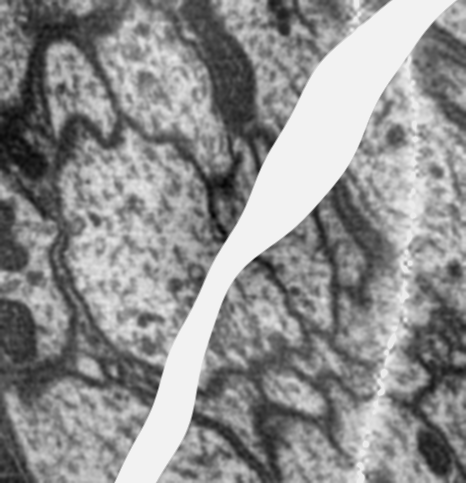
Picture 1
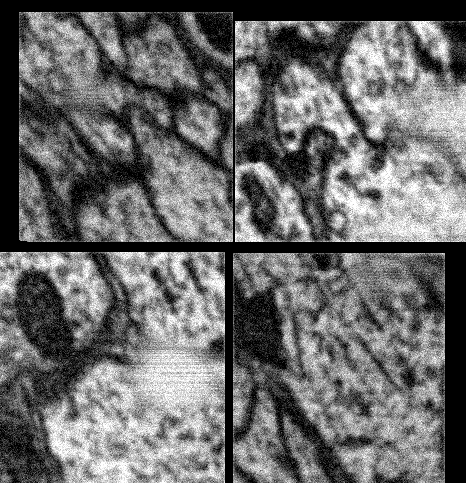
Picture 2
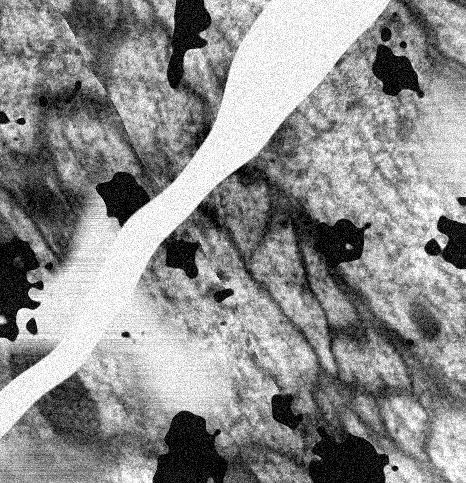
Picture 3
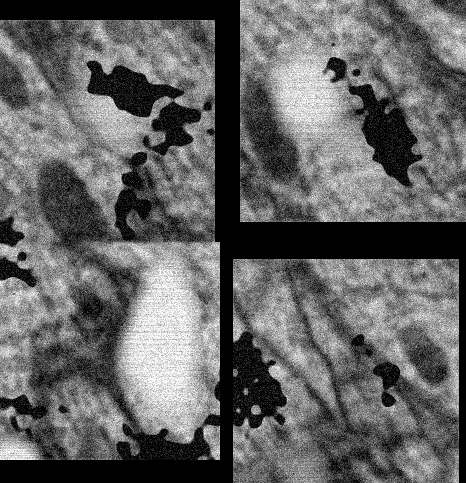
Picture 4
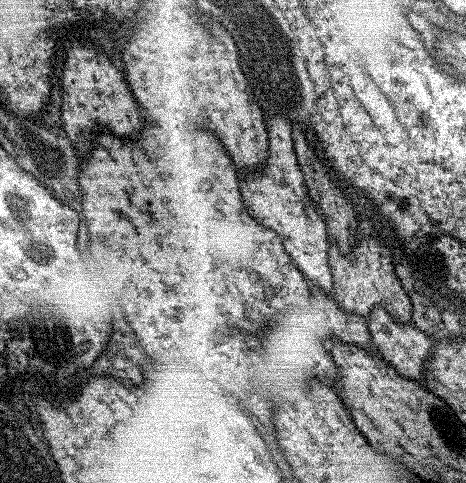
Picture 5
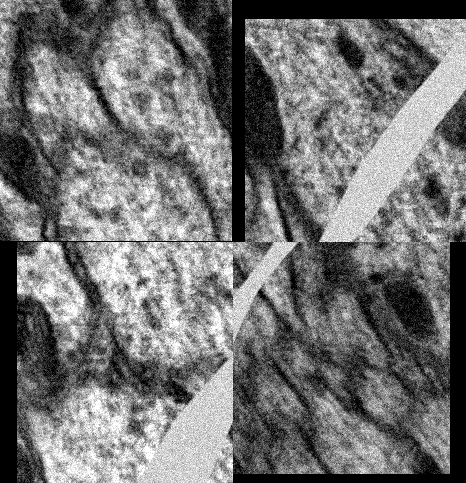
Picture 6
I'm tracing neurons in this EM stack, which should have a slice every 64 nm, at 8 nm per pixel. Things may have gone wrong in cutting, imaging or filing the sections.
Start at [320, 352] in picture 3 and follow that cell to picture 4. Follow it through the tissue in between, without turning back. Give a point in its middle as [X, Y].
[274, 315]

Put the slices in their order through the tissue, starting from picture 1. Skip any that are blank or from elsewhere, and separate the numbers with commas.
1, 5, 6, 2, 4, 3

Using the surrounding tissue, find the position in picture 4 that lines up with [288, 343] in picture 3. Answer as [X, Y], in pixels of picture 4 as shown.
[296, 399]

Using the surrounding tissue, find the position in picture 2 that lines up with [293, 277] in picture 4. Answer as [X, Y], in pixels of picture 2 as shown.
[284, 421]

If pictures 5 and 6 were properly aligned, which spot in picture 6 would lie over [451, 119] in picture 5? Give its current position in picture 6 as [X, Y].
[462, 189]

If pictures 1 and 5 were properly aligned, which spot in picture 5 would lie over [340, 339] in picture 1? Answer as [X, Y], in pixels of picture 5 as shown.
[333, 284]

